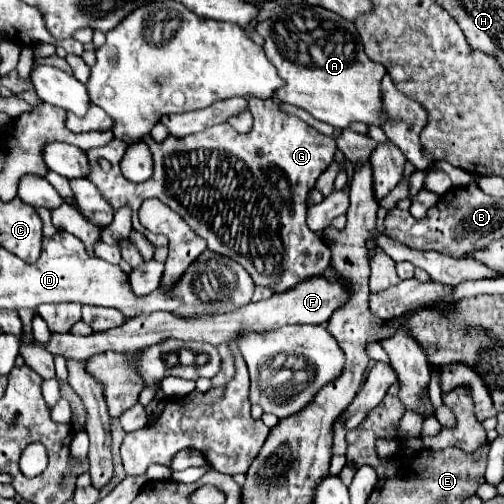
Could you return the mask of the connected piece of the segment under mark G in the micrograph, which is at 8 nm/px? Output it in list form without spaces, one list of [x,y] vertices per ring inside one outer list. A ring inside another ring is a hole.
[[[249,98],[249,112],[255,118],[253,130],[249,134],[239,134],[235,128],[231,128],[225,122],[213,126],[211,130],[191,134],[187,138],[167,136],[161,144],[157,144],[157,172],[143,184],[129,184],[127,180],[123,180],[119,164],[128,145],[117,138],[113,138],[109,144],[101,148],[91,148],[85,152],[87,160],[91,162],[89,176],[115,212],[123,206],[131,208],[133,228],[145,234],[153,246],[163,246],[165,244],[163,236],[151,234],[137,220],[137,210],[141,202],[147,198],[159,198],[177,214],[181,214],[181,218],[189,224],[189,228],[207,242],[209,250],[233,258],[235,262],[241,262],[241,266],[253,276],[253,282],[257,286],[267,286],[275,290],[275,294],[283,294],[303,280],[321,276],[329,268],[331,252],[321,240],[321,236],[309,230],[305,216],[307,216],[309,190],[315,186],[319,174],[331,164],[337,146],[329,136],[317,132],[313,126],[305,124],[297,116],[287,116],[283,110],[279,110],[279,106],[273,100],[263,102],[259,98]],[[99,158],[107,158],[113,164],[111,172],[103,172],[99,168],[97,164]],[[229,230],[247,230],[247,238],[237,238],[237,236],[227,238]]]

